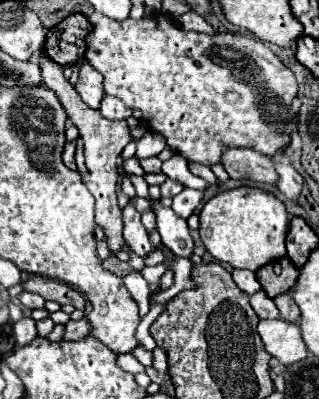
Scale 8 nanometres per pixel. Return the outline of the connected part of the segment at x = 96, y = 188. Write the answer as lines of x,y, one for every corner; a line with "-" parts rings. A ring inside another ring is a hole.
40,52
40,68
42,68
42,80
44,84
60,98
60,104
64,106
68,118
74,122
74,126
78,128
80,136
84,138
84,156
86,156
86,168
88,168
88,176
82,178
86,188
92,192
92,196
96,198
96,206
94,206
94,222
104,230
104,238
108,240
108,248
110,254
118,254
126,242
122,238
122,210
118,206
118,198
116,198
116,180
118,180
118,154
124,150
124,146
128,142
132,142
132,134
128,124
122,122
112,122
102,118
102,114
98,110
88,108
80,96
76,94
76,90
68,84
68,80
62,76
62,68
56,66
56,62
52,62
48,56
44,56

